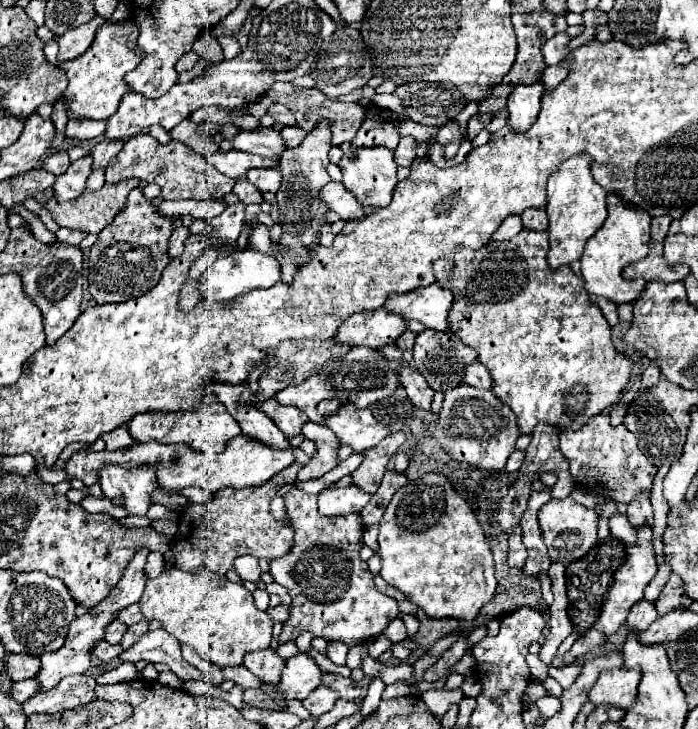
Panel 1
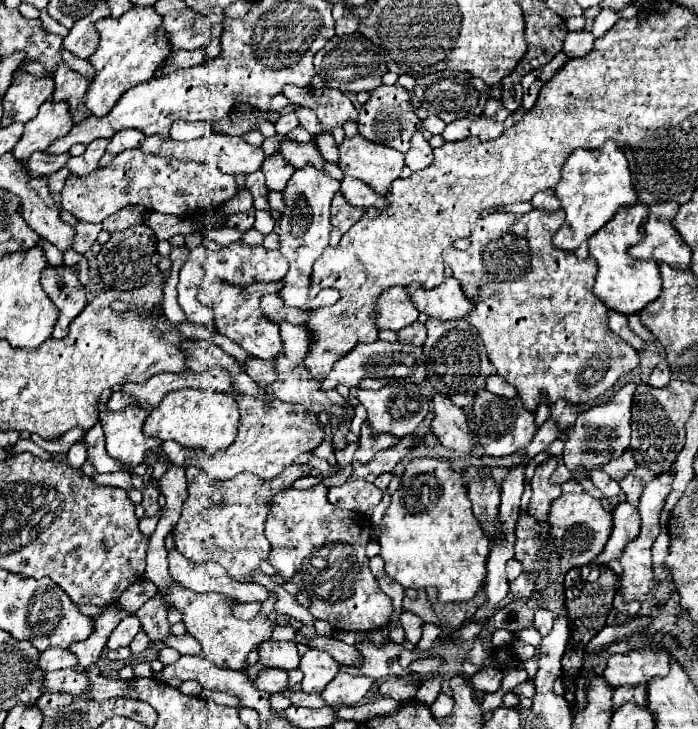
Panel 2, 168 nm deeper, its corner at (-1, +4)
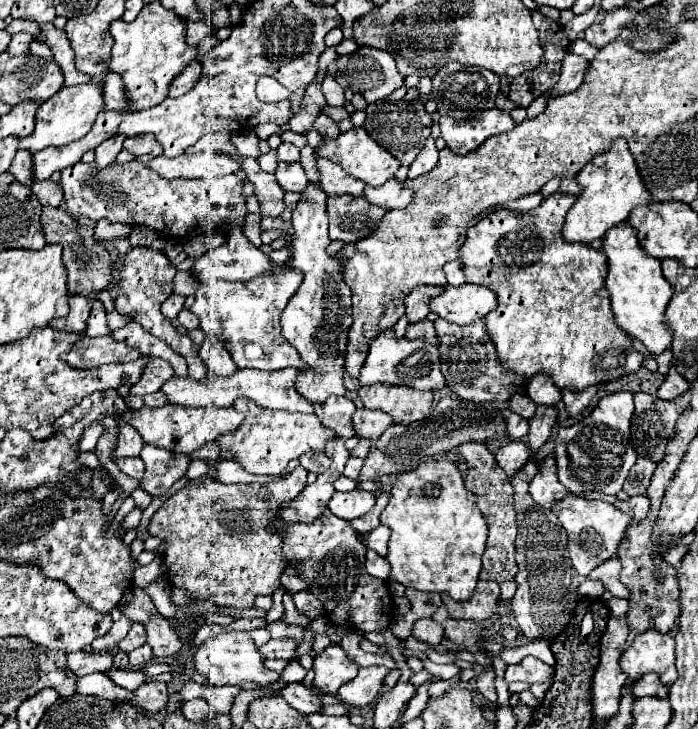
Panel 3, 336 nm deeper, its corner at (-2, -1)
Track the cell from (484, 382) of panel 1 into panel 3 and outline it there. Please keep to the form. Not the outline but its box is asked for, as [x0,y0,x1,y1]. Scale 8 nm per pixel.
[509,394,537,420]

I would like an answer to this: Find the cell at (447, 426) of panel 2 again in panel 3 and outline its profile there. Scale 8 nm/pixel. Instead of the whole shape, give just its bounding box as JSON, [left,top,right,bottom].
[459,442,517,584]

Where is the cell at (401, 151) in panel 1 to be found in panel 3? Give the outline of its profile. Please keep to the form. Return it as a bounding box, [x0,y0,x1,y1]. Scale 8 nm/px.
[407,138,437,180]

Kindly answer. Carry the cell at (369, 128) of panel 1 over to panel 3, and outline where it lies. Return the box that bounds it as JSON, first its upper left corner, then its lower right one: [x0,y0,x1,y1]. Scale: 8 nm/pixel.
[365,86,433,166]

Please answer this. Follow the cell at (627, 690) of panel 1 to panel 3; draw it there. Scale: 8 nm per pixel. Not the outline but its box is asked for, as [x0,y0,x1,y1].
[621,628,677,686]

